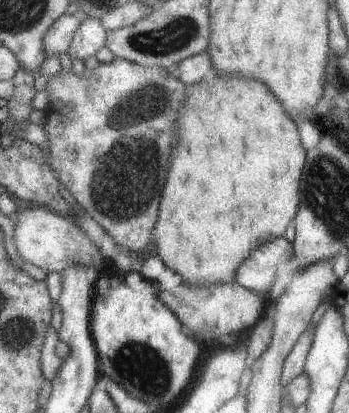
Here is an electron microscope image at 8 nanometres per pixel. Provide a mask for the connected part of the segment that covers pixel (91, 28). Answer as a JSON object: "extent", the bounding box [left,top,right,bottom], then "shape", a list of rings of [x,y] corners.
{"extent":[66,18,106,60],"shape":[[[97,18],[81,19],[79,28],[75,30],[66,53],[69,58],[75,60],[85,60],[89,56],[93,56],[99,48],[105,44],[106,32],[103,30],[103,24]]]}

